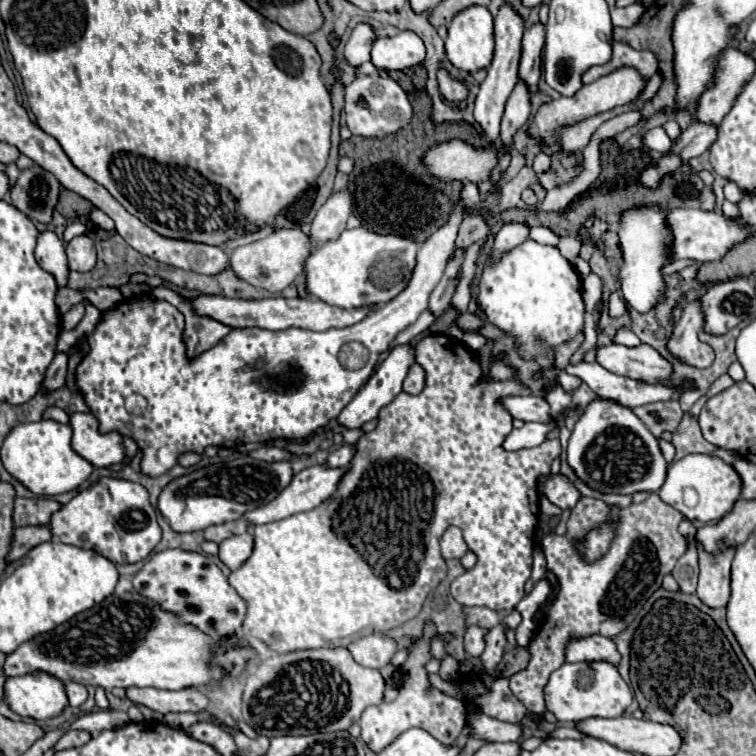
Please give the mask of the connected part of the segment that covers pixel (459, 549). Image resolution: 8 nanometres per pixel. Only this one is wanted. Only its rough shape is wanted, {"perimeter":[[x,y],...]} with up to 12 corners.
{"perimeter":[[450,526],[442,538],[442,556],[462,558],[468,552],[462,530]]}

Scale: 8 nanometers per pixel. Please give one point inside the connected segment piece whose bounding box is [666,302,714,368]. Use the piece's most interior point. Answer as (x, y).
(684, 345)

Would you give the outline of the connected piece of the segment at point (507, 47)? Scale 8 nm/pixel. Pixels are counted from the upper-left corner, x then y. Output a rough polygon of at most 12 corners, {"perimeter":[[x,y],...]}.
{"perimeter":[[510,6],[494,18],[494,58],[476,96],[482,138],[500,136],[518,82],[522,18]]}

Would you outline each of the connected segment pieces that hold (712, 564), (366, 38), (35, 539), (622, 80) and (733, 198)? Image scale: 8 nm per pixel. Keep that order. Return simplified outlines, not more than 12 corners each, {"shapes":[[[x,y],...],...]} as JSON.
{"shapes":[[[698,546],[698,598],[708,608],[730,600],[734,548],[712,556]],[[360,22],[346,44],[352,66],[370,60],[376,30]],[[48,526],[16,528],[6,562],[52,540]],[[632,66],[544,104],[530,134],[556,144],[560,126],[634,102],[646,88]],[[726,182],[724,196],[730,202],[740,202],[746,192],[734,182]]]}

